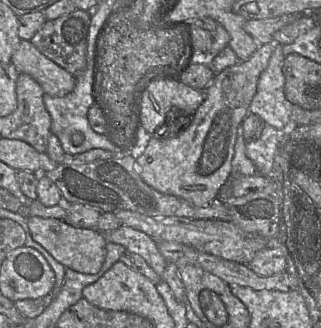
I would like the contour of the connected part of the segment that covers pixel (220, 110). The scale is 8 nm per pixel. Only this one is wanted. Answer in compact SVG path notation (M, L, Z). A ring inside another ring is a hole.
M274 42L260 45L247 61L238 62L215 75L204 91L204 101L189 125L178 135L172 136L173 131L165 133L165 129L171 126L161 125L148 136L135 157L139 174L145 183L161 193L179 197L197 207L205 206L217 197L232 171L238 128L249 113L259 77L268 66L273 51Z

